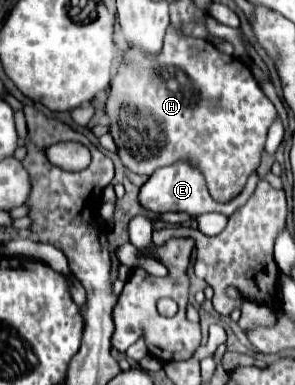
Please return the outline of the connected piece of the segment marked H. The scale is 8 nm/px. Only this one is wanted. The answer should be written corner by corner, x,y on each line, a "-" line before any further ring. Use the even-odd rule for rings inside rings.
173,27
167,31
159,59
147,59
131,49
127,51
123,65
119,65
111,81
111,97
107,99
105,111
111,119
111,135
119,147
119,157
129,171
149,177
159,167
185,161
203,173
211,197
223,203
239,195
247,177
259,169
269,127
277,119
273,103
241,61
221,53
205,39
187,39
-
151,119
157,127
155,137
151,137

